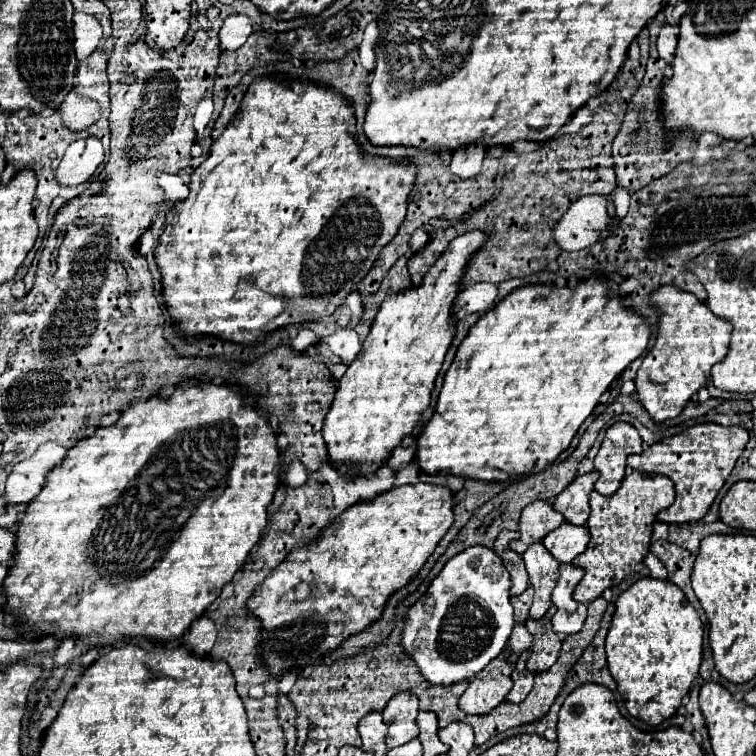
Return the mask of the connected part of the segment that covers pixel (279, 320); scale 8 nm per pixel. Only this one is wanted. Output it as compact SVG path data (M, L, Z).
M255 78L249 84L235 118L225 128L225 132L213 140L207 160L195 168L189 182L189 196L167 212L165 232L159 238L159 246L155 248L155 260L163 274L165 304L169 306L171 318L179 324L181 334L213 334L239 344L255 344L271 330L283 328L287 324L319 320L333 314L345 296L355 290L357 284L367 276L381 248L393 240L405 218L407 198L415 184L415 164L409 160L403 162L363 154L357 138L351 134L351 128L355 128L355 110L351 102L341 98L341 92L331 86L323 86L311 80L301 82L295 78Z

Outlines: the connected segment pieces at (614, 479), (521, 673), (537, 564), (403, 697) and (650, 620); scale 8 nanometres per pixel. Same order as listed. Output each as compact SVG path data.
M615 422L611 428L607 428L601 448L595 456L595 470L599 472L595 490L599 494L603 496L615 494L625 476L627 456L639 454L643 450L641 444L643 440L637 428L631 426L629 422Z
M515 668L513 670L513 688L507 694L507 700L513 704L519 704L525 700L525 696L531 692L533 688L533 672L529 672L527 668Z
M541 542L531 544L525 554L525 568L529 572L529 582L535 588L535 598L531 604L531 618L543 618L551 606L551 592L559 578L559 562L547 552Z
M399 692L387 702L387 706L383 710L383 720L389 726L389 734L387 734L387 748L389 750L419 736L419 728L417 728L415 718L417 718L415 694Z
M641 578L635 584L631 584L625 592L621 592L621 596L615 602L615 614L605 640L605 650L609 672L617 682L619 694L625 698L627 712L633 718L639 718L653 726L673 716L681 706L681 698L689 692L691 684L697 678L701 666L701 644L703 624L691 602L687 602L685 594L679 590L679 586L671 584L669 580Z

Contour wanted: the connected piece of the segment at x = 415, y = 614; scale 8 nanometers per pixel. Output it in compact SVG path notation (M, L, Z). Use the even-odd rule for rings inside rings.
M469 546L455 554L429 584L427 592L407 610L401 646L409 658L417 664L419 672L429 684L453 686L461 680L473 678L481 672L507 644L513 630L513 606L509 602L511 578L503 566L503 560L485 546Z

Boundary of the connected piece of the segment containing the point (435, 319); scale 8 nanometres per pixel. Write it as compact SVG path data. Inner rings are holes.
M479 230L457 236L429 268L421 286L383 300L371 324L371 334L339 380L335 400L325 418L323 438L335 470L341 470L343 464L383 464L393 448L421 426L435 378L455 334L451 302L459 294L459 274L463 274L467 258L479 250L479 244L483 246Z

